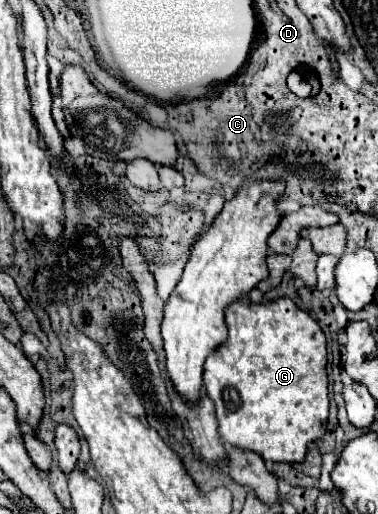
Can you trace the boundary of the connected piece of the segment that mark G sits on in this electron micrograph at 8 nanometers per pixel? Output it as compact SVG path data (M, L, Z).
M280 298L280 300L276 300L276 302L270 302L270 304L250 304L250 306L246 306L246 302L234 302L234 304L230 304L228 308L226 308L226 324L228 324L228 340L222 344L222 348L218 348L216 350L216 354L212 354L208 360L206 360L206 364L204 364L204 392L206 392L206 396L214 402L214 408L216 408L216 418L218 418L218 434L220 434L220 438L222 438L222 442L224 442L224 446L226 448L238 448L238 450L244 450L244 452L256 452L262 460L270 460L270 462L286 462L286 464L296 464L296 462L302 462L304 460L304 456L306 456L306 448L308 448L308 444L310 442L314 442L314 440L318 440L318 438L322 438L324 434L326 434L326 422L328 422L328 374L326 374L326 338L324 338L324 332L320 330L320 326L318 326L318 322L314 320L314 318L310 318L304 310L300 310L290 298Z

